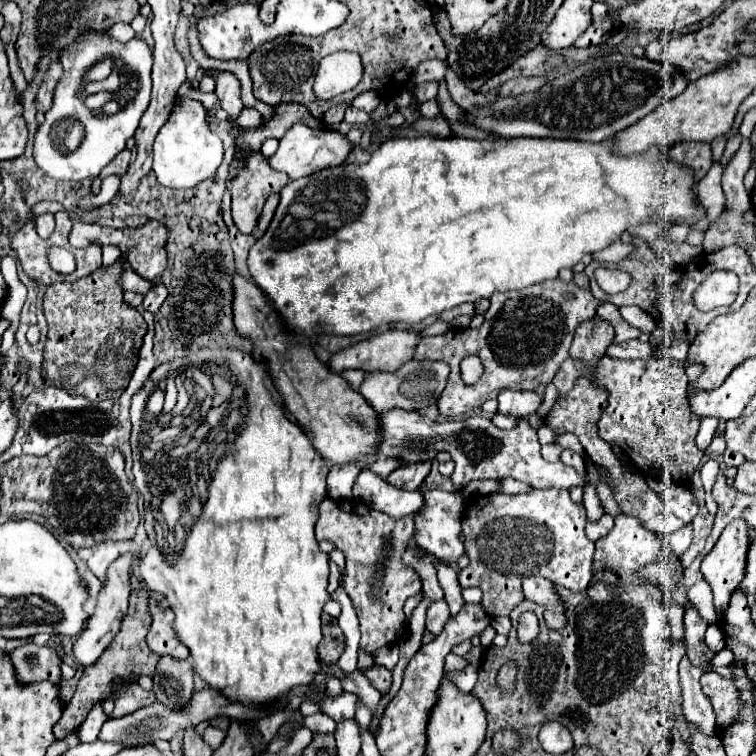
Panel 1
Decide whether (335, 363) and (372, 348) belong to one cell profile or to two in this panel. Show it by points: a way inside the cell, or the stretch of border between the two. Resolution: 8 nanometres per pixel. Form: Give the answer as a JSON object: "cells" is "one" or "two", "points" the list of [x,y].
{"cells":"one","points":[[352,352]]}

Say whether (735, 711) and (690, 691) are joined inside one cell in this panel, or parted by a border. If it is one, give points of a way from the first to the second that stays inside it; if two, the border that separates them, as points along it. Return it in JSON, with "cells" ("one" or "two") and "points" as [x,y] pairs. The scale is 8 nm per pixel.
{"cells":"two","points":[[703,672],[700,686],[703,693],[706,693],[707,697],[711,700],[713,711],[715,712],[715,727],[718,735]]}

